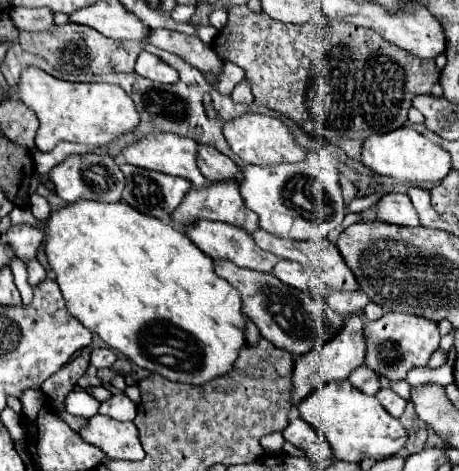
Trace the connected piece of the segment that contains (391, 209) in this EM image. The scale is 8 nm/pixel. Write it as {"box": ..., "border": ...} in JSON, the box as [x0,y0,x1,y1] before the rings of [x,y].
{"box":[376,194,420,226],"border":[[[384,194],[376,204],[378,220],[398,226],[420,226],[418,214],[406,194]]]}

